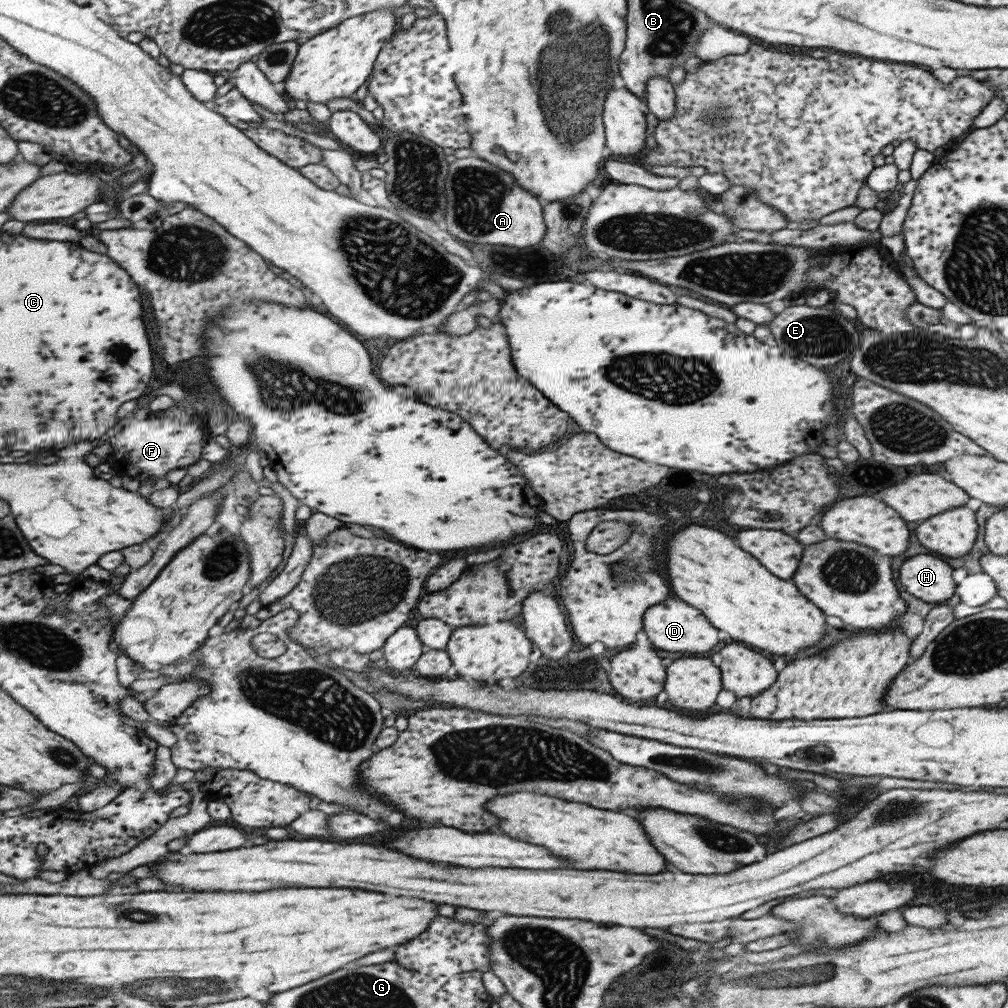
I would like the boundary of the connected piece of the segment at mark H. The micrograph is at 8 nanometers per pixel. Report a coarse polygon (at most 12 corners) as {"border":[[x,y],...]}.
{"border":[[931,553],[899,567],[899,584],[924,602],[954,594],[952,568]]}

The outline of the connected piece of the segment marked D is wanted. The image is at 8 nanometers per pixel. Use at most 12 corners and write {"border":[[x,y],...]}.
{"border":[[677,598],[643,612],[655,650],[695,655],[719,642],[701,613]]}

